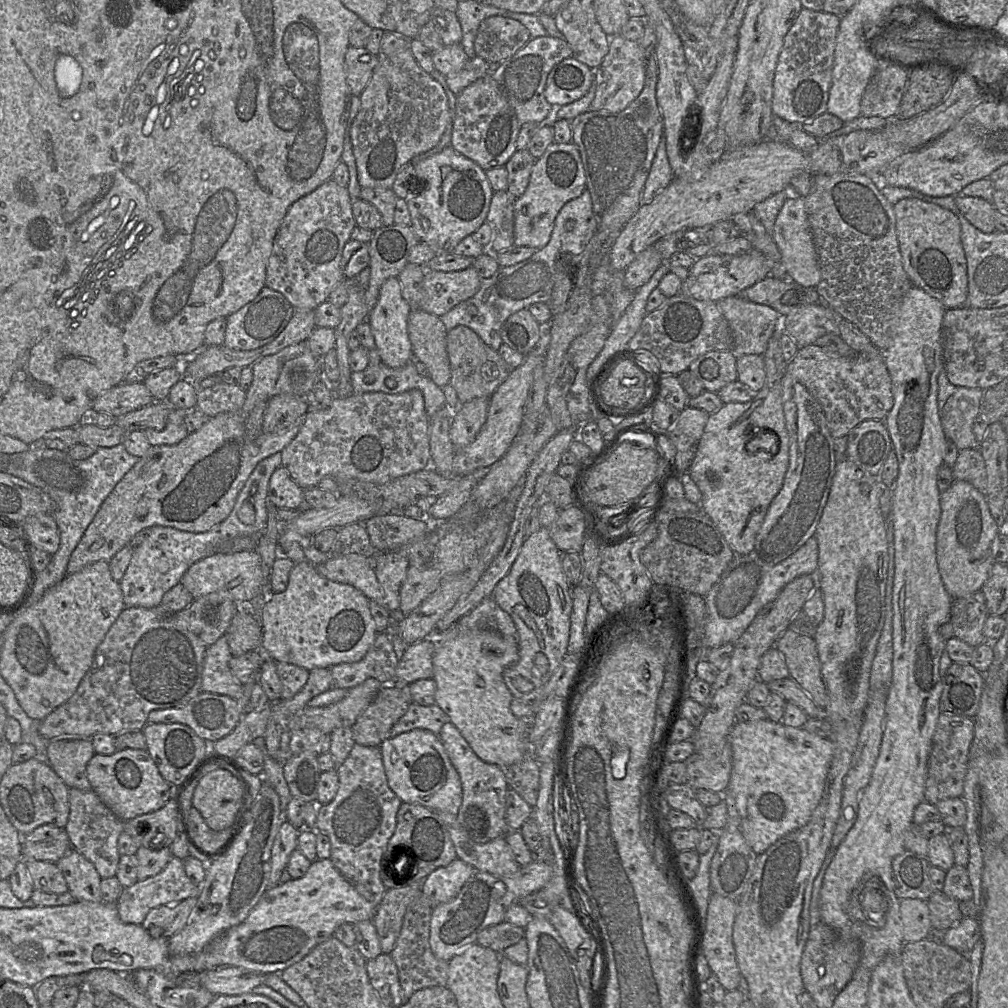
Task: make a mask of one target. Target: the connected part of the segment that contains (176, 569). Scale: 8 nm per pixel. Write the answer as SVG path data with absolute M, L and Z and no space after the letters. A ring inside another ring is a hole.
M277 452L261 460L252 471L229 516L212 529L193 533L172 527L153 526L146 532L144 539L133 547L132 558L121 579L125 608L155 608L166 592L180 583L182 576L195 562L218 553L218 547L224 542L240 536L258 536L263 532L267 522L268 485L272 473L281 466L282 454ZM245 502L250 502L255 511L255 521L251 525L243 524L238 512Z

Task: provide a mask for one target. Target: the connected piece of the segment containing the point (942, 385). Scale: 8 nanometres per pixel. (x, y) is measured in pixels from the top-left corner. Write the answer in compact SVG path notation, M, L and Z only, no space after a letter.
M944 369L938 376L937 400L942 428L946 438L951 440L959 451L966 448L979 448L980 450L980 444L977 442L973 432L973 424L979 416L983 393L984 391L978 388L967 388L951 384Z

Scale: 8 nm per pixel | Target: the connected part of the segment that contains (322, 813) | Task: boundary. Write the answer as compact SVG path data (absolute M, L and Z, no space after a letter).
M355 744L345 761L337 766L339 787L334 799L325 805L318 805L314 830L327 835L331 843L330 860L344 879L374 908L385 892L380 873L385 862L385 852L396 824L397 812L402 800L389 787L380 747Z

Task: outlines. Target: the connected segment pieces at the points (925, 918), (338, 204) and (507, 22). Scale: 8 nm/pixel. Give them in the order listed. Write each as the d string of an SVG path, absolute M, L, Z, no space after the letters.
M921 899L900 900L903 941L913 943L920 941L932 929L928 903Z
M332 178L295 201L274 238L265 286L282 293L295 309L315 310L345 279L340 265L342 251L355 225L348 189Z
M491 16L481 22L474 49L476 56L486 62L501 63L523 48L530 38L530 32L518 20Z

